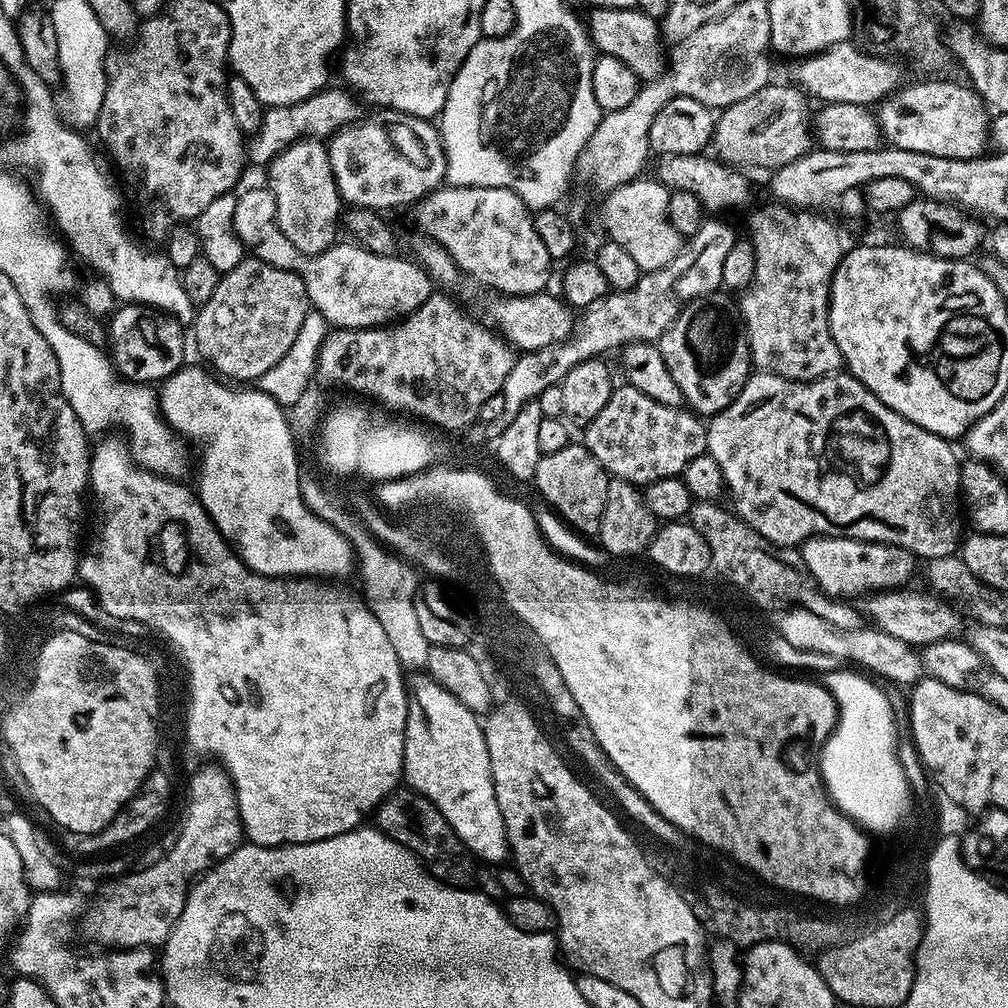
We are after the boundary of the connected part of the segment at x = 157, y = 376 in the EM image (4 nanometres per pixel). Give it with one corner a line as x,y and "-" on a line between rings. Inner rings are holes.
120,304
117,309
112,320
107,321
108,347
106,352
112,361
112,367
116,369
121,378
130,380
133,384
156,386
185,367
184,336
186,340
186,328
181,321
156,308
145,308
142,304

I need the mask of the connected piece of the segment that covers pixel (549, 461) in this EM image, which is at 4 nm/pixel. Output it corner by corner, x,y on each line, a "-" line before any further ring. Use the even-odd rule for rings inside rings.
570,442
562,447
562,450
546,453
537,459
532,468
531,483
533,485
536,484
538,496
549,505
568,528
583,534
585,537
592,538
597,535
603,507
606,506
606,492
609,479
610,477
605,472
604,467
594,458
594,454
590,454
590,450
584,448
583,443

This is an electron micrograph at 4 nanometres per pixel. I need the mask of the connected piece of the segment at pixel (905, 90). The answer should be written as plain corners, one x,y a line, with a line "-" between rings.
924,78
921,79
924,80
921,84
905,83
884,97
874,112
876,122
880,126
881,137
893,148
918,150
922,154
938,154
942,158
969,160
975,156
985,155
990,144
989,109
979,94
967,83
955,84
952,80
940,79
944,78

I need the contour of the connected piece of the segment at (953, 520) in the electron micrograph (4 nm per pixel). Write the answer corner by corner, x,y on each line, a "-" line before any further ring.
759,370
753,371
748,377
748,381
739,392
736,393
735,398
730,402
730,406
726,406
721,412
717,412
715,416
707,421
706,427
708,429
708,451
707,455
714,458
714,462
718,462
718,466
722,470
722,478
724,479
724,487
726,489
727,499
732,499
730,503
731,511
734,512
741,520
744,520
753,528
758,530
758,534
762,534
762,538
766,538
770,544
778,544
781,548
790,548
799,546
812,536
845,536
851,540
868,540
871,544
893,544
899,548
904,548
911,552
913,557
927,558
933,560
939,556
950,556
957,551
958,545
962,540
962,533
960,534
960,520
956,517
956,506
961,499
960,494
960,467
961,461
956,461
956,452
952,449
953,445
945,440
943,436
935,436
933,432
927,432
922,426
918,426
914,422
910,422
902,414
898,414
894,410
890,410
890,406
886,406
879,398
867,388
861,380
857,380
851,374
833,374
831,376
824,376
820,380
809,380
807,382
802,380
787,380
781,376
776,376
772,372
762,372

